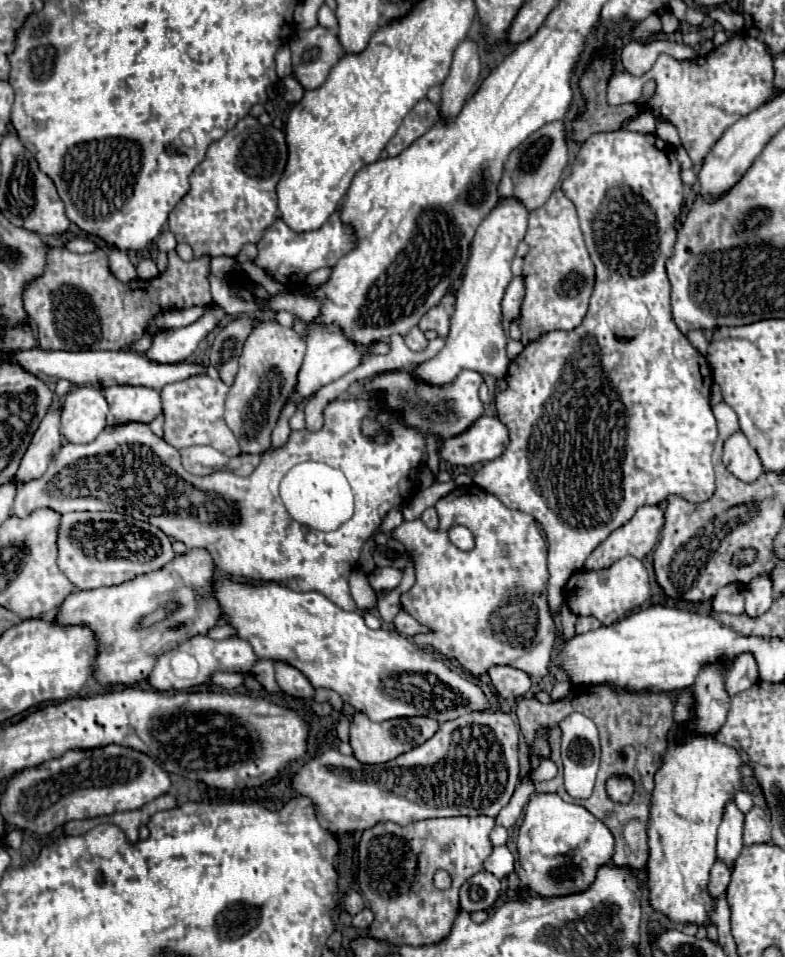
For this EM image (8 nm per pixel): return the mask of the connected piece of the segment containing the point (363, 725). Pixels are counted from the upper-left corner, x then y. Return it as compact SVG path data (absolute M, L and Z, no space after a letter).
M356 713L352 717L352 727L350 727L350 745L354 751L354 757L360 763L388 763L396 759L398 755L422 745L426 739L430 739L438 731L440 723L430 717L398 717L382 723L370 721L364 713Z

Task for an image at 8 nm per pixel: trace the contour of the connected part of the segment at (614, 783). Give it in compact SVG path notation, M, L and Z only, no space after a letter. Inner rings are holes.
M608 779L606 783L606 791L608 795L614 799L614 801L620 801L620 803L628 803L630 797L632 797L632 781L630 779Z

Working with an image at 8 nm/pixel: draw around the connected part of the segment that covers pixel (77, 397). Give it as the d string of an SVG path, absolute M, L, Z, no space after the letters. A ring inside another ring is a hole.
M74 387L62 405L62 435L70 443L90 443L106 427L108 403L100 387Z

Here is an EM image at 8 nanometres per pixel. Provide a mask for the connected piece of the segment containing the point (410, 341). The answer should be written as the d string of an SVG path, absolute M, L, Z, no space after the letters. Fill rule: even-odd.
M414 327L414 329L404 337L404 341L406 341L406 345L408 345L412 351L424 351L426 345L428 345L424 333L422 333L418 327Z

